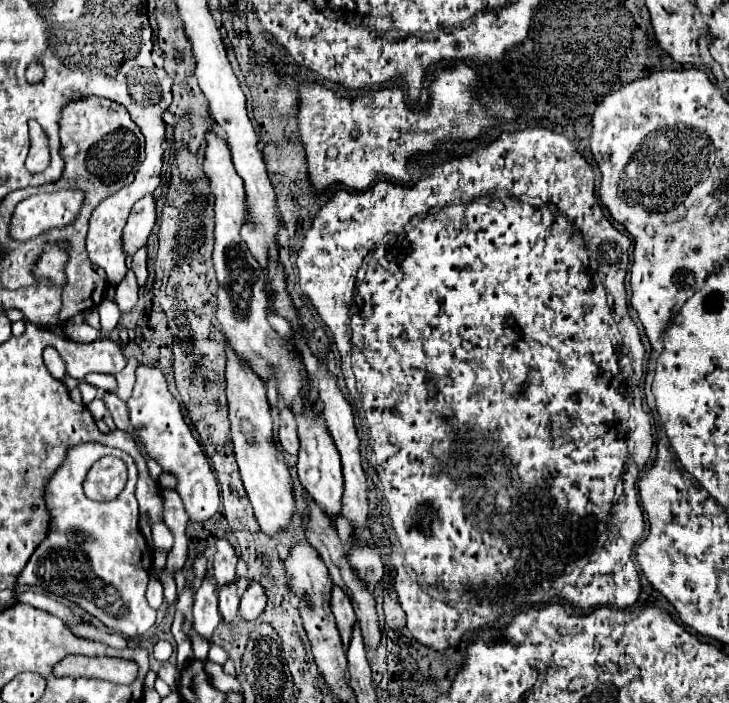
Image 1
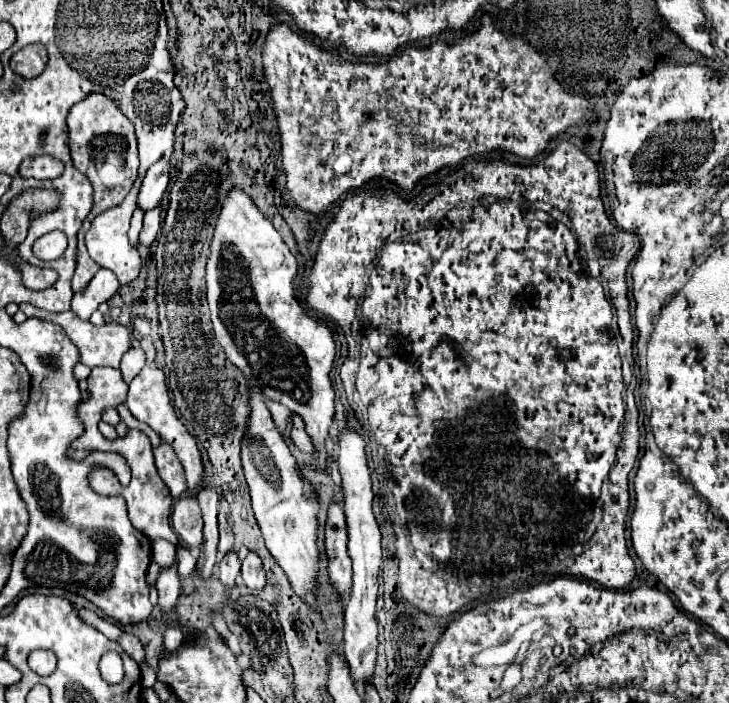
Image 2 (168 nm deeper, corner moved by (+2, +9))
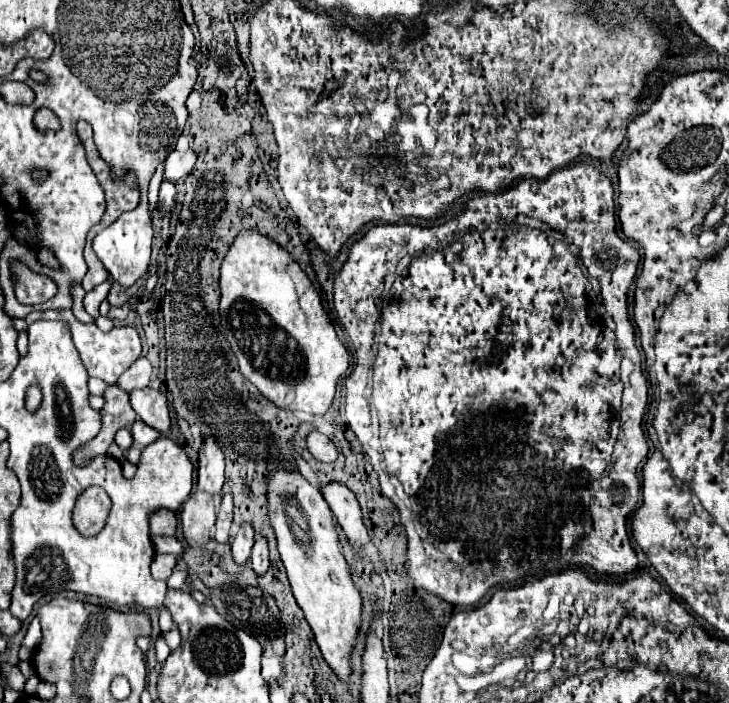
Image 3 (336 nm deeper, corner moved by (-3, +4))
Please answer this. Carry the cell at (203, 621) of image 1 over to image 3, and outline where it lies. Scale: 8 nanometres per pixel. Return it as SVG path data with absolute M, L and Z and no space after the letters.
M204 437L198 451L198 489L220 495L224 485L224 453L212 437Z

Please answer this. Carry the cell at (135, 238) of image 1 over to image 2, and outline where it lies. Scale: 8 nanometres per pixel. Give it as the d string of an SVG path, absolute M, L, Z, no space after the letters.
M161 158L155 166L149 168L149 172L143 178L139 196L137 196L137 208L143 212L149 212L159 206L163 192L167 190L169 184L169 160Z

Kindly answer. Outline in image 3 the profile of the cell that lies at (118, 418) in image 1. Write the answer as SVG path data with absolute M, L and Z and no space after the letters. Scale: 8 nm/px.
M136 421L136 423L132 425L132 437L134 437L134 443L138 443L138 445L146 447L146 445L154 443L154 441L160 437L160 433L158 433L156 429L148 427L146 423L142 423L142 421Z

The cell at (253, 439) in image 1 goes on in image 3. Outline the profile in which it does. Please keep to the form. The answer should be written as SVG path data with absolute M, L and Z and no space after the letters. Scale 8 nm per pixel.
M274 473L268 483L268 503L270 521L278 539L278 551L296 603L300 605L328 667L336 673L338 681L350 683L350 655L362 625L362 595L354 585L350 565L338 547L334 515L324 503L322 493L300 473Z

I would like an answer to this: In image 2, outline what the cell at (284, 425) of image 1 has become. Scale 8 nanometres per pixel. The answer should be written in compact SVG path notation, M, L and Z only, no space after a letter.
M293 416L291 440L293 440L293 444L295 444L295 446L297 446L301 452L311 452L311 450L313 450L311 438L309 438L309 436L307 436L307 432L305 432L305 424L303 424L301 416Z

